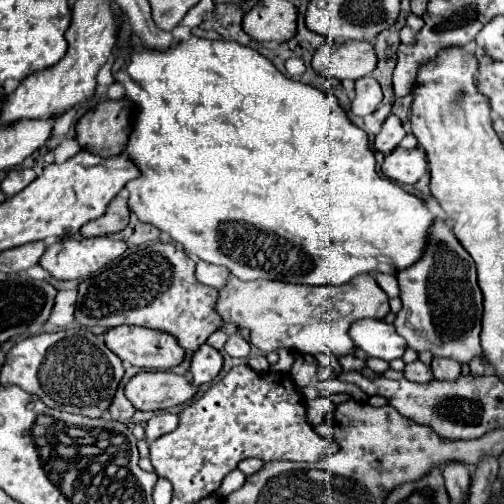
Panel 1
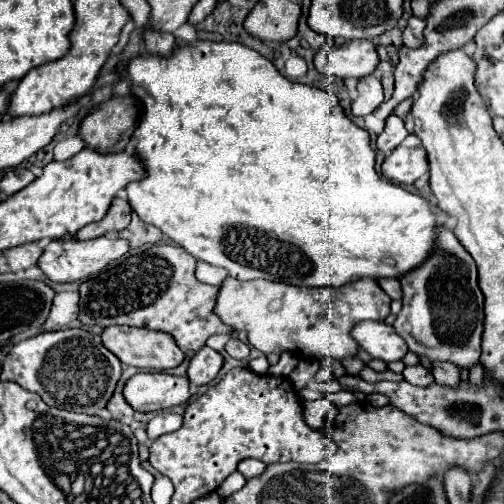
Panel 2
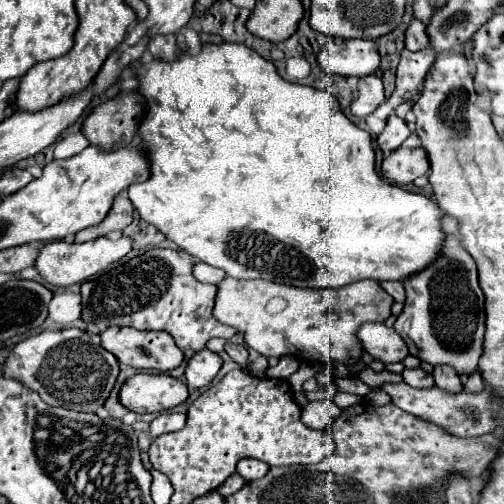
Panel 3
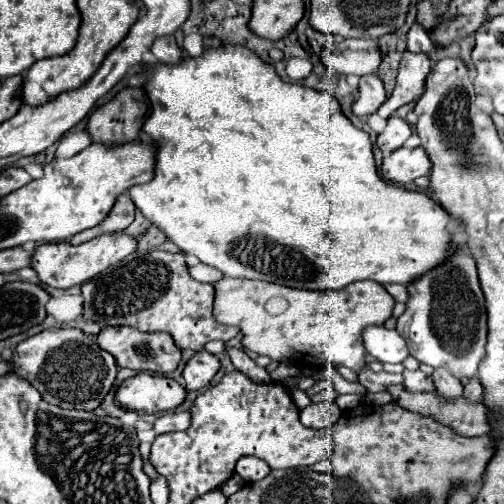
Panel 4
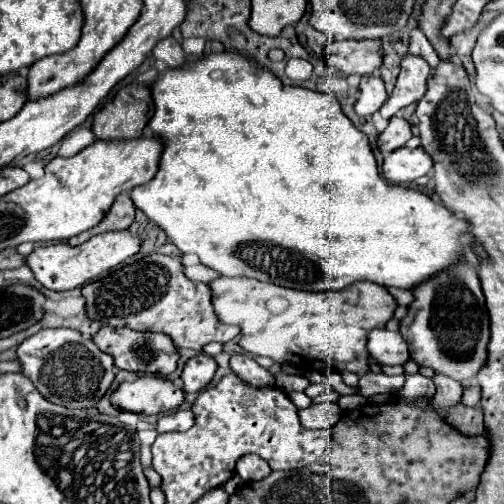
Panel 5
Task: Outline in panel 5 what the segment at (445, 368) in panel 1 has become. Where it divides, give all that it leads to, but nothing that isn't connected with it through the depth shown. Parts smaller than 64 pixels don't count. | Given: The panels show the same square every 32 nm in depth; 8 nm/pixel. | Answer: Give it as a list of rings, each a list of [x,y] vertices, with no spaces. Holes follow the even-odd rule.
[[[434,374],[434,384],[436,384],[436,394],[434,394],[434,404],[438,406],[438,410],[446,410],[448,406],[460,402],[462,398],[462,384],[446,374]]]

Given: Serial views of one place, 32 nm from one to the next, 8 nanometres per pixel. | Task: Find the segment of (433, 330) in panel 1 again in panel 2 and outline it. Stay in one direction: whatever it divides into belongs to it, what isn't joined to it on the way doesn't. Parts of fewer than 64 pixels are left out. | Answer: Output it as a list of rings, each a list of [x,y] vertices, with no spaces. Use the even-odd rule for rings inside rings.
[[[442,224],[436,226],[436,244],[430,252],[430,256],[424,260],[424,264],[412,268],[410,272],[400,276],[402,284],[402,310],[398,314],[398,320],[406,320],[406,332],[402,336],[410,344],[410,350],[418,352],[420,356],[428,356],[432,362],[436,360],[450,360],[458,364],[460,368],[470,368],[480,358],[480,340],[482,340],[482,322],[484,322],[484,296],[478,288],[476,278],[476,264],[472,256],[464,250],[464,246],[458,242],[458,238],[446,230]]]

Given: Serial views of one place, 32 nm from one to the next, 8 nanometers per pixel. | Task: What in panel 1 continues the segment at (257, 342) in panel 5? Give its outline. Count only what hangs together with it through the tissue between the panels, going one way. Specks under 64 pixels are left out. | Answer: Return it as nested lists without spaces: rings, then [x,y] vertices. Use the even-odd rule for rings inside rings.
[[[360,274],[352,278],[348,284],[340,284],[340,286],[296,286],[296,284],[270,282],[270,280],[242,282],[232,276],[226,282],[226,286],[220,290],[216,310],[220,312],[222,320],[232,320],[240,324],[240,328],[248,328],[250,342],[258,346],[262,352],[274,352],[278,348],[288,348],[288,350],[297,350],[305,354],[332,352],[334,356],[344,356],[354,350],[354,342],[348,336],[350,324],[362,318],[382,320],[390,312],[390,306],[388,306],[386,292],[368,274]]]

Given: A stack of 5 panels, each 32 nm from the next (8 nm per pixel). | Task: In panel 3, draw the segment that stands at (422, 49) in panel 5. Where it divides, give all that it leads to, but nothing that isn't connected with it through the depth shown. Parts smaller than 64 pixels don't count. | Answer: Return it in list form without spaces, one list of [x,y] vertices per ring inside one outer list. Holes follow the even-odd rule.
[[[412,18],[410,26],[408,26],[408,30],[406,30],[406,40],[404,40],[404,44],[406,44],[408,50],[422,50],[422,48],[428,46],[426,26],[424,26],[420,20]]]

